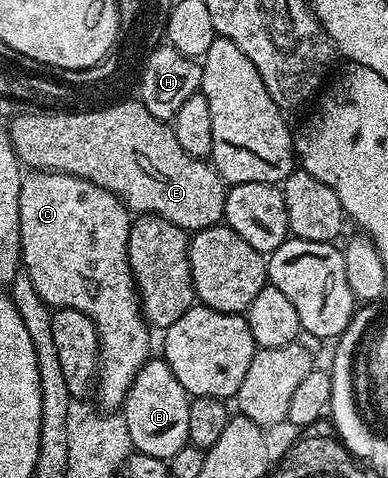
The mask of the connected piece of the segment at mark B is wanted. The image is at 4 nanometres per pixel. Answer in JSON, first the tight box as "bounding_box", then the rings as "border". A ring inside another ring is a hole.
{"bounding_box":[123,357,190,460],"border":[[[150,357],[135,376],[123,407],[123,417],[127,422],[134,451],[168,460],[175,456],[175,452],[179,452],[179,448],[190,445],[187,432],[190,401],[190,394],[183,388],[183,384],[179,384],[179,380],[175,380],[175,372],[171,372],[164,357]]]}

